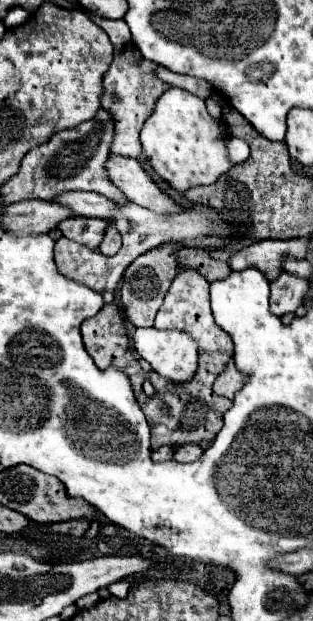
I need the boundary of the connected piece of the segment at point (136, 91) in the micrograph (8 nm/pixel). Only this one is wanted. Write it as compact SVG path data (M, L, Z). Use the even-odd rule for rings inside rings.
M130 43L124 45L122 49L114 49L114 61L110 69L104 73L104 81L102 81L104 93L100 101L102 109L112 113L112 119L116 125L112 147L110 147L114 153L120 153L124 157L138 157L142 153L142 145L138 139L140 129L144 121L152 115L152 109L160 99L160 95L172 87L156 77L156 69L158 65L140 57L140 51Z

